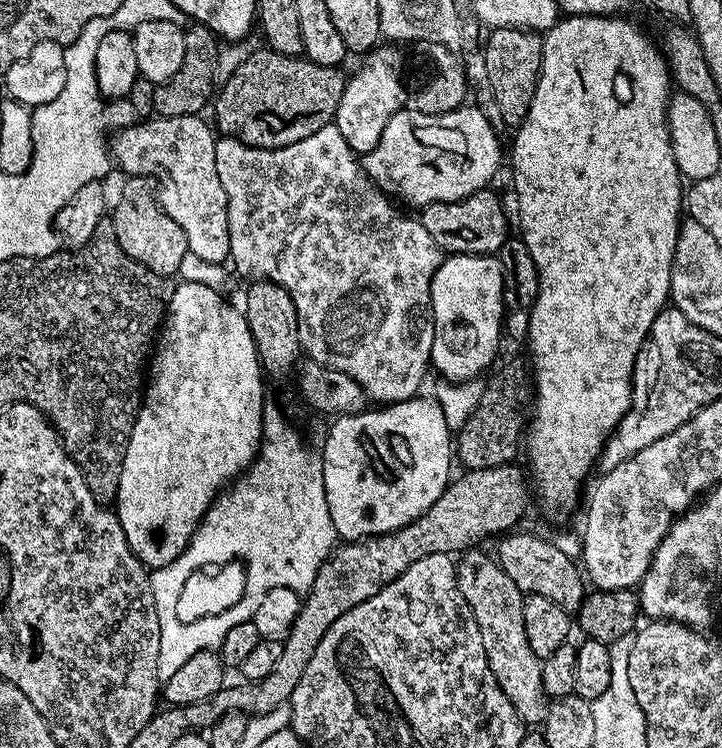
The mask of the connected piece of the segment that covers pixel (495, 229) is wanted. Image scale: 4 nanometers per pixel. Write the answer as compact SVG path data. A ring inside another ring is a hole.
M481 190L461 200L428 204L418 219L422 226L426 226L430 238L434 238L437 246L448 254L491 256L499 253L510 236L504 208L492 190Z

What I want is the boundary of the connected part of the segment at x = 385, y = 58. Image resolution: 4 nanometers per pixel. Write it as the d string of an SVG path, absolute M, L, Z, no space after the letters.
M388 42L381 43L361 59L364 61L360 69L345 79L342 102L338 102L334 123L342 138L346 138L357 154L374 150L374 146L378 146L378 138L382 138L382 130L386 130L386 122L405 107L404 84L400 81L404 76L404 56L396 48L399 47Z

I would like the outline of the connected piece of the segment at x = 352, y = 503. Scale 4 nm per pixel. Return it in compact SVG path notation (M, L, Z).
M417 394L411 400L377 407L377 412L365 410L350 416L338 416L329 423L332 425L328 428L328 437L324 440L324 452L322 451L324 489L326 490L326 502L330 510L330 518L336 527L336 535L341 541L351 542L353 540L363 540L370 536L383 536L396 532L400 528L405 528L410 522L417 520L426 510L430 510L430 506L434 506L434 502L438 502L438 498L448 487L450 477L453 475L452 460L454 464L454 440L450 432L448 436L450 416L449 413L445 412L444 405L439 399L436 401L434 397L424 395Z

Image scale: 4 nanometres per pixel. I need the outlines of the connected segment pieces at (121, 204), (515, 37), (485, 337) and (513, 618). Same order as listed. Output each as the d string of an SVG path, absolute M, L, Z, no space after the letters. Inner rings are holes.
M128 176L125 181L124 189L120 192L120 201L117 204L115 201L110 212L114 234L118 234L118 246L122 246L122 250L126 250L126 254L130 254L134 262L142 262L142 266L154 270L154 274L175 277L174 274L183 266L184 259L189 259L190 256L182 226L178 226L178 222L174 222L174 218L170 218L170 214L162 210L151 179Z
M493 28L487 36L482 47L486 71L490 73L490 87L494 90L494 102L498 102L498 110L502 110L505 125L515 130L528 117L530 102L534 98L534 90L540 77L544 42L539 31L526 28Z
M449 255L441 259L434 274L430 298L436 327L431 367L448 380L460 380L456 382L475 380L479 372L487 373L500 348L500 319L506 313L504 296L492 296L492 308L476 308L476 260L455 260Z
M468 550L456 560L456 581L462 598L470 606L474 614L474 622L478 622L478 630L482 634L482 650L486 650L486 658L502 694L510 698L510 706L519 714L521 721L528 726L536 726L543 721L548 712L550 697L545 694L542 686L542 657L530 650L530 642L526 638L526 622L522 622L522 606L524 605L525 593L514 586L514 581L502 566L496 563L491 555L480 550Z

